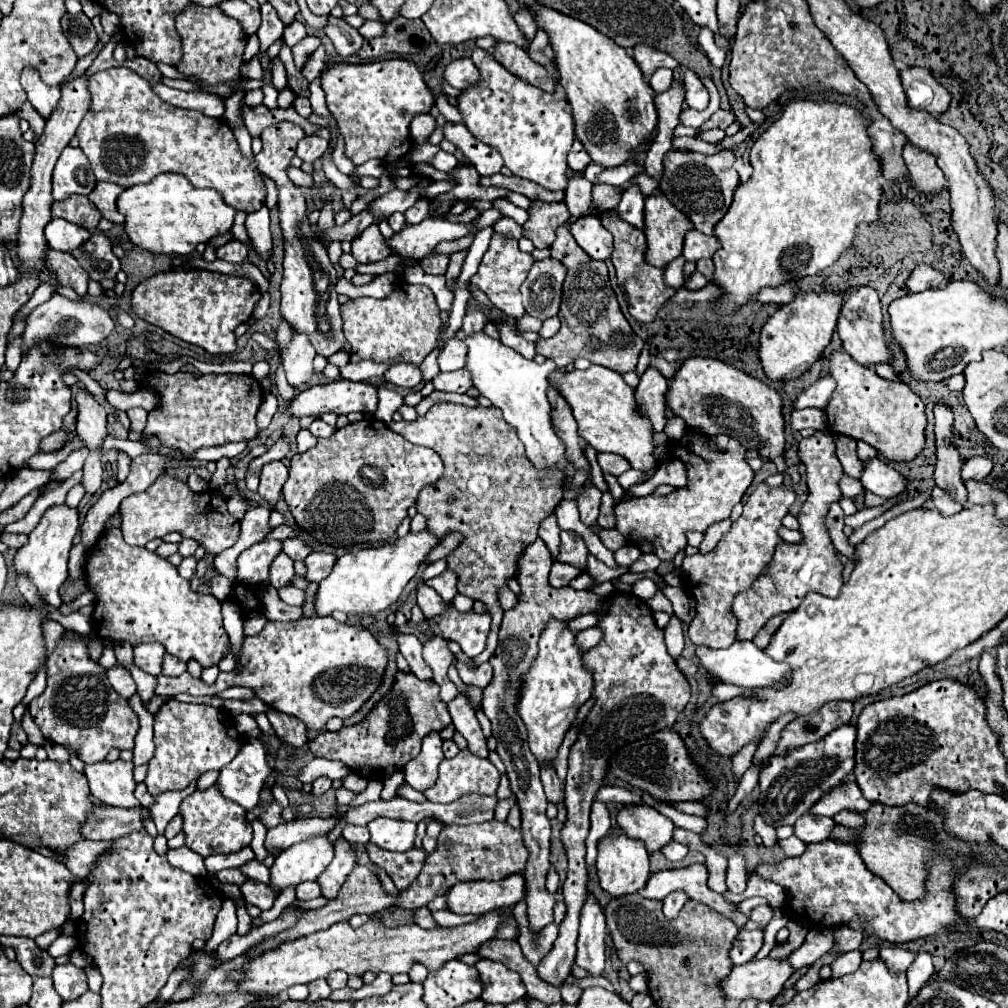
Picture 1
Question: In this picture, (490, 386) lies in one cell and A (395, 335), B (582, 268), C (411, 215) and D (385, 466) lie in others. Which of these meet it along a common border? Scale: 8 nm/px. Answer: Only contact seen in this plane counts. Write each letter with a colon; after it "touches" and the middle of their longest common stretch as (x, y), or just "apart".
A: apart
B: touches (553, 360)
C: apart
D: apart

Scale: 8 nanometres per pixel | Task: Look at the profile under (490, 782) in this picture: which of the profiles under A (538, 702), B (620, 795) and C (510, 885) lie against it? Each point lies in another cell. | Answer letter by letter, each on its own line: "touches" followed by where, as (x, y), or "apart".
A: apart
B: apart
C: apart

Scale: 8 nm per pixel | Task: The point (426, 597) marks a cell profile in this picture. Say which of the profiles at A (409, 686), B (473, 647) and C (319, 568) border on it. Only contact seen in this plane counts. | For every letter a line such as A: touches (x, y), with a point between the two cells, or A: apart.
A: apart
B: touches (438, 614)
C: apart

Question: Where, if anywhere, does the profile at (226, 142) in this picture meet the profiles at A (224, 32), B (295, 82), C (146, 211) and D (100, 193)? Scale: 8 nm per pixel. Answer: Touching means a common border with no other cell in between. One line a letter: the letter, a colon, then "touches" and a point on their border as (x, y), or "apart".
A: apart
B: apart
C: touches (189, 182)
D: touches (111, 182)

